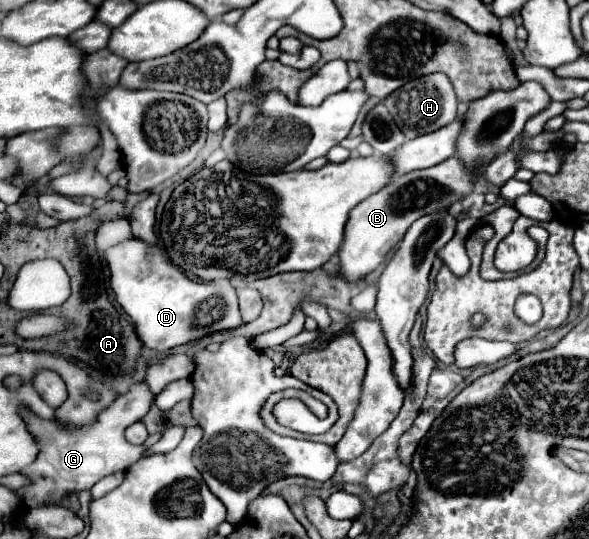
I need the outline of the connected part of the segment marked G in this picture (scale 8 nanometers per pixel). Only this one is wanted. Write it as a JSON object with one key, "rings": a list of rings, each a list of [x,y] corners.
{"rings":[[[134,382],[130,390],[114,400],[110,408],[100,412],[100,418],[94,426],[86,428],[60,428],[54,422],[46,422],[38,418],[28,408],[20,410],[20,416],[24,418],[28,430],[34,434],[34,438],[40,444],[40,454],[34,464],[22,470],[32,482],[20,490],[16,490],[24,500],[60,500],[64,494],[90,490],[98,480],[102,480],[108,474],[114,474],[118,470],[130,468],[142,454],[142,446],[132,446],[124,440],[124,430],[142,420],[142,416],[150,410],[156,396],[150,390],[148,382]]]}

